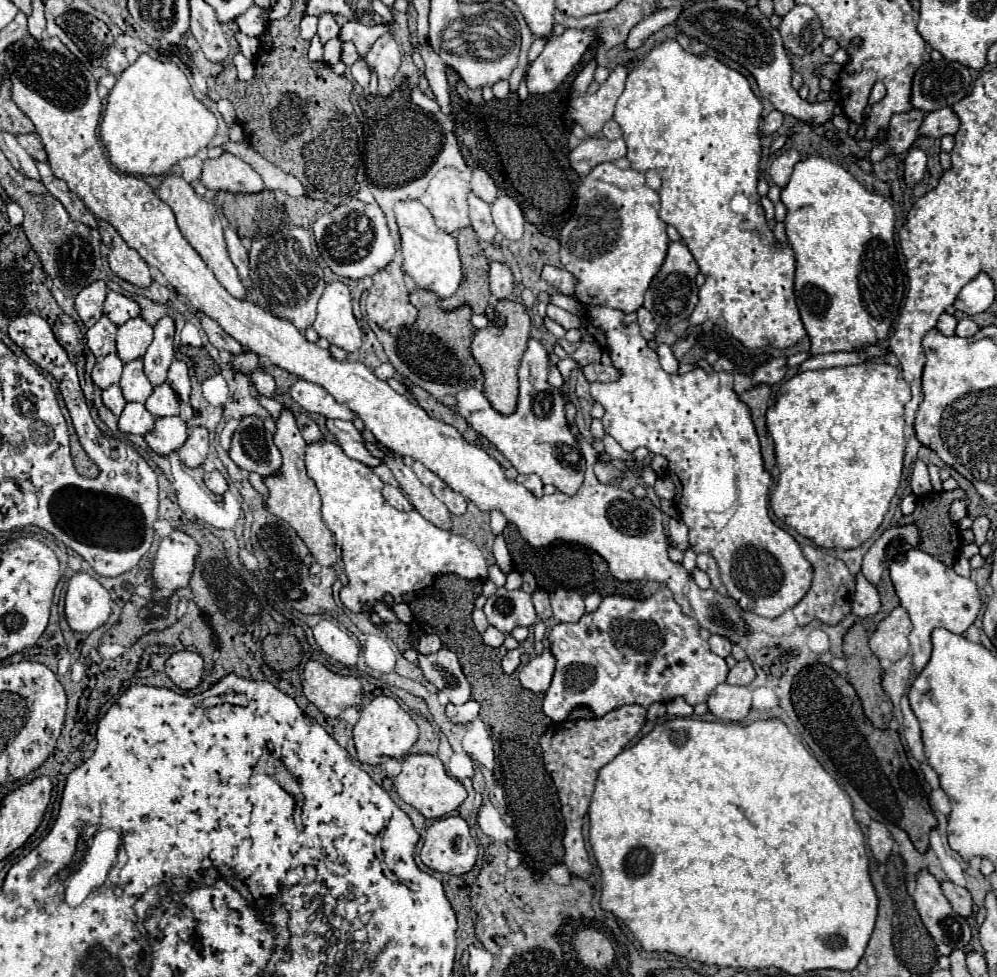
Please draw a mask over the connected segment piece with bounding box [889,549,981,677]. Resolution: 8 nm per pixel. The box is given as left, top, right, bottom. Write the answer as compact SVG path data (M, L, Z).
M919 549L907 551L903 561L893 561L889 565L889 571L897 597L901 599L901 605L907 609L913 623L913 631L909 633L909 643L911 643L911 657L915 669L913 677L917 677L927 665L931 655L931 631L943 627L957 635L963 635L979 615L981 597L977 585L971 579L957 575L951 567L943 565L939 559L933 559L931 555Z

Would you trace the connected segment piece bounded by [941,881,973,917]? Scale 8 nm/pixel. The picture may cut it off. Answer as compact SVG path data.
M943 881L943 883L941 883L941 889L943 889L945 897L949 899L951 907L953 907L959 915L969 917L969 915L973 913L973 911L971 911L973 901L971 901L971 895L969 895L969 891L967 891L965 887L957 887L957 885L951 883L951 881Z

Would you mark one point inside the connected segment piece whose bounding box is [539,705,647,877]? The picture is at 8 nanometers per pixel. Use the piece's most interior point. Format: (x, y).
(574, 751)

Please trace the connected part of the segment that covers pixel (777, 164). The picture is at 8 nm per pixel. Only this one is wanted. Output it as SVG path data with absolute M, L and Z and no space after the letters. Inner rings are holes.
M783 149L781 155L771 163L771 169L769 169L773 183L779 187L785 187L793 171L793 165L797 161L801 161L801 155L797 153L797 149Z

